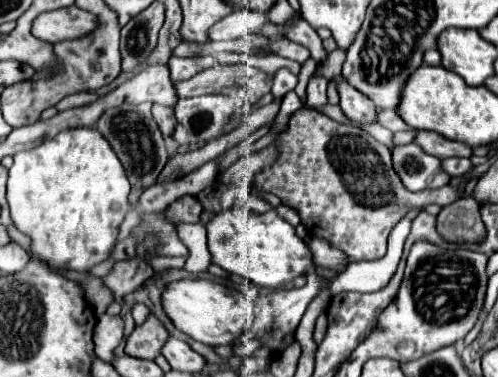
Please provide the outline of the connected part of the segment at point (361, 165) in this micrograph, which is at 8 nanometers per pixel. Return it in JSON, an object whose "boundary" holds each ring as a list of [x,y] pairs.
{"boundary":[[[301,109],[301,111],[293,113],[287,131],[281,133],[275,139],[275,143],[279,145],[281,155],[271,167],[267,167],[265,171],[261,171],[255,177],[255,189],[277,195],[283,201],[283,205],[287,205],[299,213],[303,225],[307,227],[307,231],[311,235],[325,237],[335,247],[341,247],[349,255],[349,261],[381,259],[387,251],[387,237],[389,237],[391,229],[411,209],[427,207],[429,203],[437,203],[437,205],[445,207],[457,199],[457,191],[453,185],[411,193],[409,189],[403,187],[401,179],[393,171],[391,151],[387,145],[379,143],[369,133],[365,133],[357,127],[335,123],[327,115],[321,115],[319,111],[313,111],[313,109]]]}

